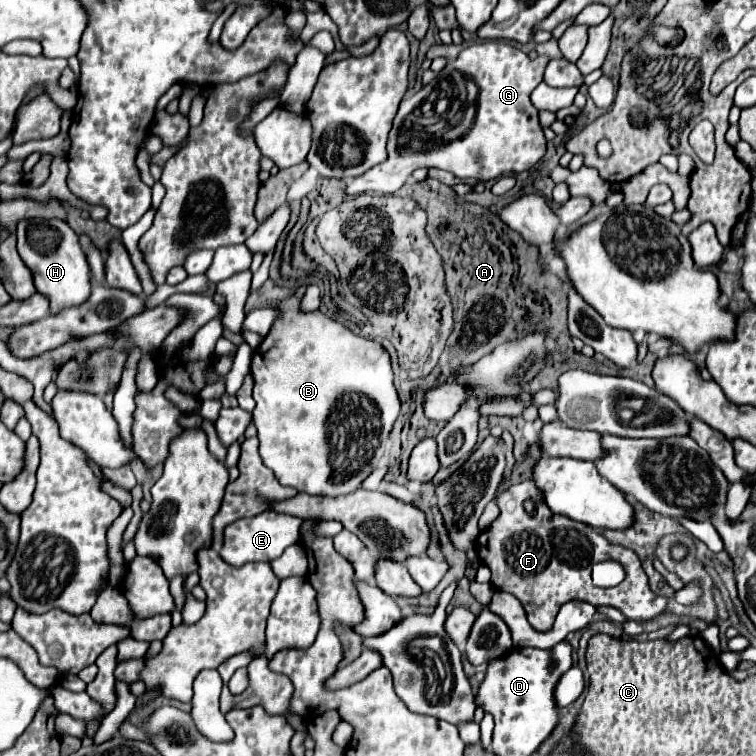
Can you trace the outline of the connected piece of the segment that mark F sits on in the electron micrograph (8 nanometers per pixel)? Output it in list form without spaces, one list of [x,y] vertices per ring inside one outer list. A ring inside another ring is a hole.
[[[526,479],[518,485],[512,485],[510,489],[502,491],[496,497],[496,503],[498,503],[500,515],[476,539],[478,559],[482,561],[482,565],[486,565],[492,571],[490,581],[492,581],[494,589],[512,593],[516,599],[520,599],[522,607],[526,611],[528,623],[536,631],[552,629],[560,605],[566,601],[572,601],[572,599],[586,601],[594,607],[614,607],[620,613],[624,613],[626,619],[634,619],[634,621],[648,621],[648,619],[658,617],[664,611],[666,599],[656,597],[650,591],[648,577],[646,577],[636,553],[626,549],[626,547],[610,547],[610,543],[606,543],[606,539],[602,539],[602,535],[594,527],[572,521],[564,515],[554,515],[550,511],[550,507],[546,507],[546,501],[542,499],[542,491],[534,489],[532,479]],[[600,561],[618,561],[620,565],[624,565],[626,567],[626,579],[620,585],[610,587],[610,589],[594,587],[590,573],[592,573],[592,565],[596,565]]]

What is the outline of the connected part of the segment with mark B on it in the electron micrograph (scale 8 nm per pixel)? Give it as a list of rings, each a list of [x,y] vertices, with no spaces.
[[[300,285],[286,299],[282,299],[276,305],[280,315],[272,323],[268,335],[264,337],[264,341],[258,345],[258,349],[252,355],[254,401],[256,401],[256,407],[252,411],[254,413],[254,425],[258,429],[258,439],[260,439],[260,457],[262,457],[264,465],[274,471],[276,479],[282,485],[290,485],[290,487],[294,487],[294,489],[298,489],[302,493],[308,493],[308,495],[340,497],[340,495],[356,491],[360,487],[360,483],[372,473],[374,465],[380,461],[380,457],[384,453],[384,447],[386,447],[388,433],[390,433],[390,429],[392,429],[392,425],[394,425],[394,421],[396,421],[396,417],[400,413],[400,399],[398,399],[398,391],[396,391],[396,387],[392,383],[392,367],[390,367],[388,351],[380,343],[352,333],[348,327],[344,327],[342,323],[326,317],[322,311],[308,311],[308,313],[300,311],[300,299],[302,299],[304,293],[306,293],[306,285]]]

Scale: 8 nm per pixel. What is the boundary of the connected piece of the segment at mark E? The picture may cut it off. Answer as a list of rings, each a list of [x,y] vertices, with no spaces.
[[[264,511],[254,517],[242,517],[226,525],[220,557],[232,567],[242,567],[254,561],[274,561],[284,553],[286,547],[300,541],[300,525],[302,525],[302,519],[294,515],[278,515],[276,511]]]

